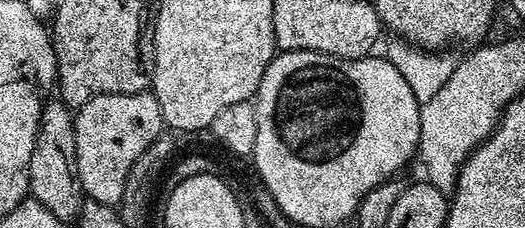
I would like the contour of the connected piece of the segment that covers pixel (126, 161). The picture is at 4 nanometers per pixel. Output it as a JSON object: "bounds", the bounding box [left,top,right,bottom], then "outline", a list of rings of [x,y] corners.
{"bounds":[75,94,165,207],"outline":[[[99,94],[75,111],[76,177],[91,201],[115,207],[123,198],[127,176],[142,152],[165,129],[155,94]]]}

